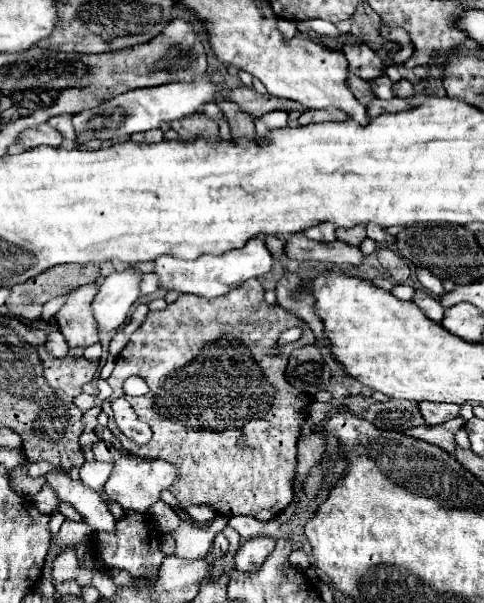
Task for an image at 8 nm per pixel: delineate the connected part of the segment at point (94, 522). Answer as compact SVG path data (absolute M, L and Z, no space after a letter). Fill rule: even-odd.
M48 472L46 482L54 488L62 502L74 506L84 522L94 530L114 530L114 516L106 508L106 502L100 498L100 492L82 484L82 480L72 480L64 472Z

